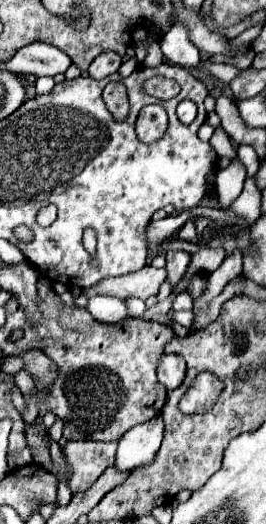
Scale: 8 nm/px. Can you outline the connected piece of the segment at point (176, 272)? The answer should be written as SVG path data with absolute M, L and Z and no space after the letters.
M168 251L166 253L166 271L168 271L168 279L174 285L178 285L188 263L190 263L190 255L186 251Z

